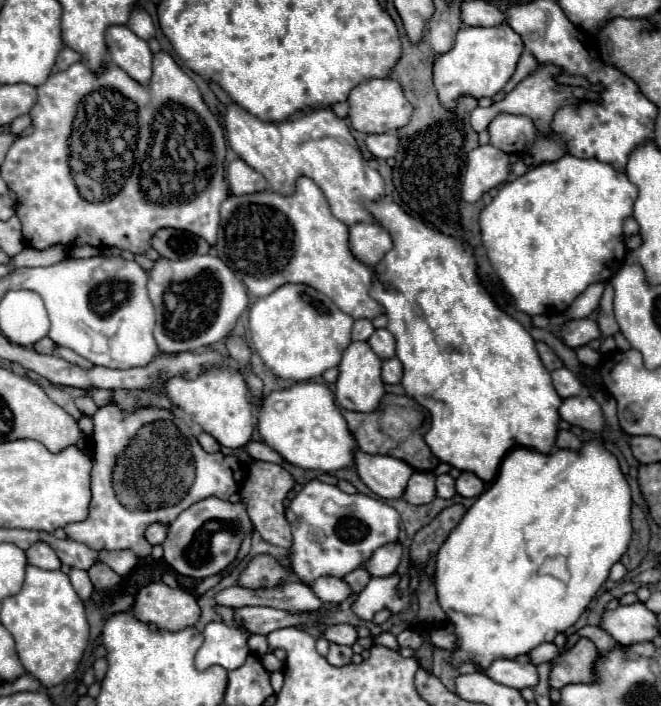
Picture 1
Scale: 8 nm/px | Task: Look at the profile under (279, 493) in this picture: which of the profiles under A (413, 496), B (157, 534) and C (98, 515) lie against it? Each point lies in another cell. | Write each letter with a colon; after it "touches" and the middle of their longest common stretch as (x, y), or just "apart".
A: apart
B: apart
C: touches (244, 478)

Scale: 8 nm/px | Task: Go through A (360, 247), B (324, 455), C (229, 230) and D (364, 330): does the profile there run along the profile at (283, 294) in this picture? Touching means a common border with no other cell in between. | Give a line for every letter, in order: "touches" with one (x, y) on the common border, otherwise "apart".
A: apart
B: touches (304, 381)
C: touches (314, 289)
D: touches (351, 330)

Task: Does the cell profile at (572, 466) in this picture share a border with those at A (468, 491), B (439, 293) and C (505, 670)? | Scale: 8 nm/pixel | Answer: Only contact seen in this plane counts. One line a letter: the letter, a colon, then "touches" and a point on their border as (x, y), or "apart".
A: touches (483, 491)
B: touches (513, 449)
C: touches (497, 659)

